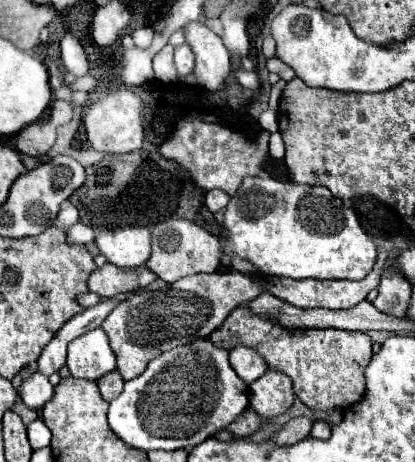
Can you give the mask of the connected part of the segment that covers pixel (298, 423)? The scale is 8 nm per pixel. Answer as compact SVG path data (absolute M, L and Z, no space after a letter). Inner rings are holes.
M300 416L300 418L294 418L290 420L288 424L284 424L274 436L272 440L282 444L282 446L288 446L288 444L296 444L298 440L310 436L310 430L312 430L312 424L314 420L308 418L308 416Z

